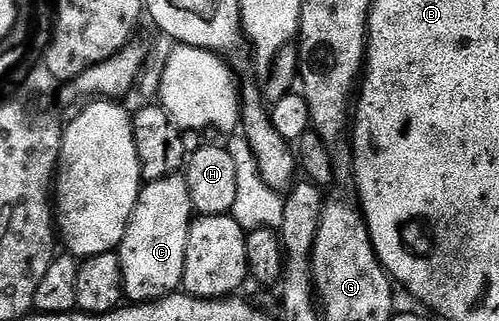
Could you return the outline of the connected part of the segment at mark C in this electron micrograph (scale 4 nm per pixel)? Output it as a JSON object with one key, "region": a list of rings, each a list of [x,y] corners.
{"region":[[[182,174],[158,179],[140,190],[125,237],[117,248],[123,274],[123,294],[132,304],[155,303],[182,288],[185,245],[189,241],[192,218],[189,189]]]}

